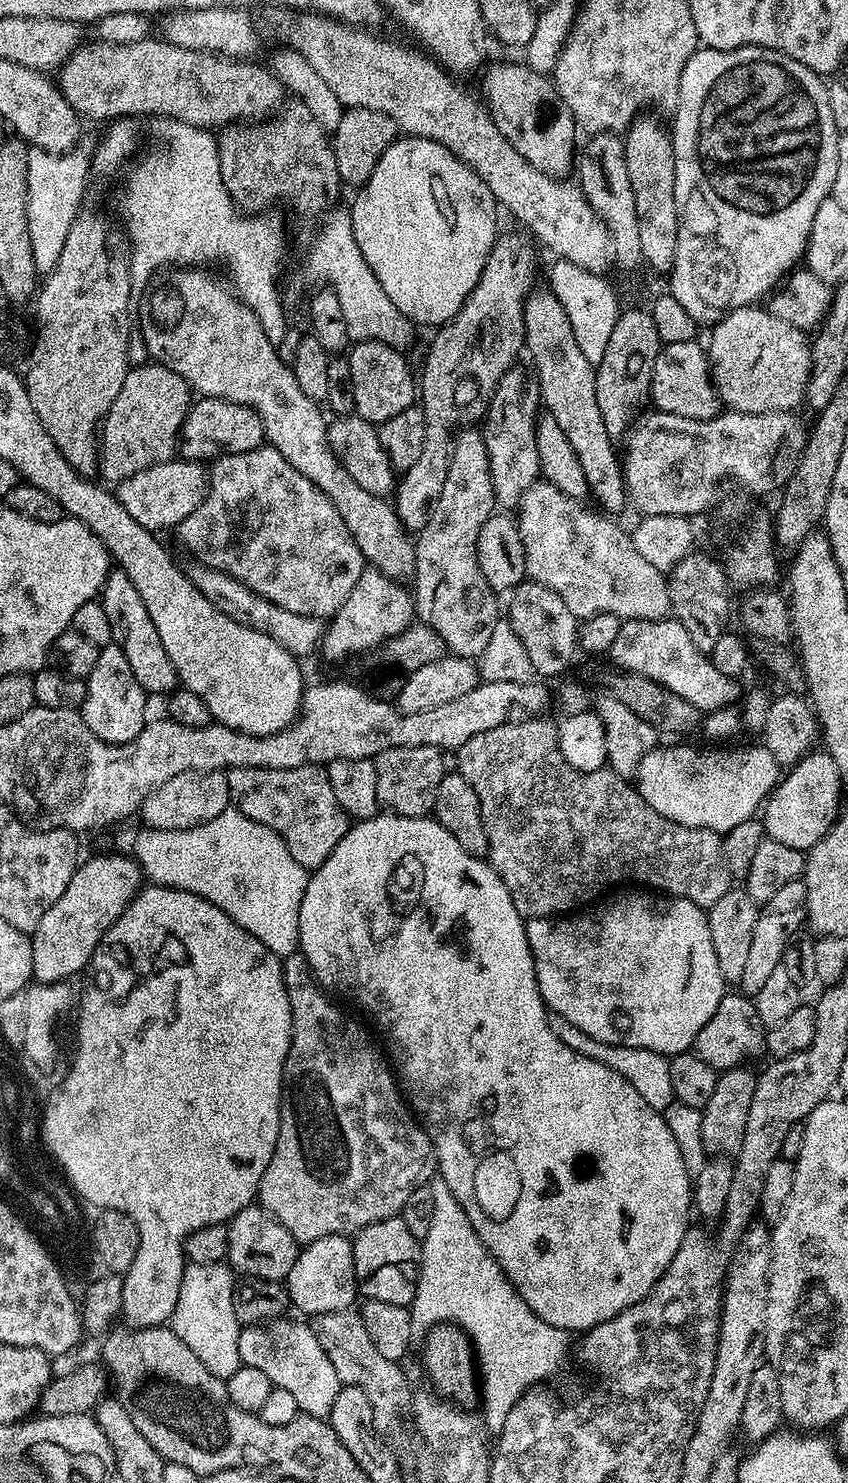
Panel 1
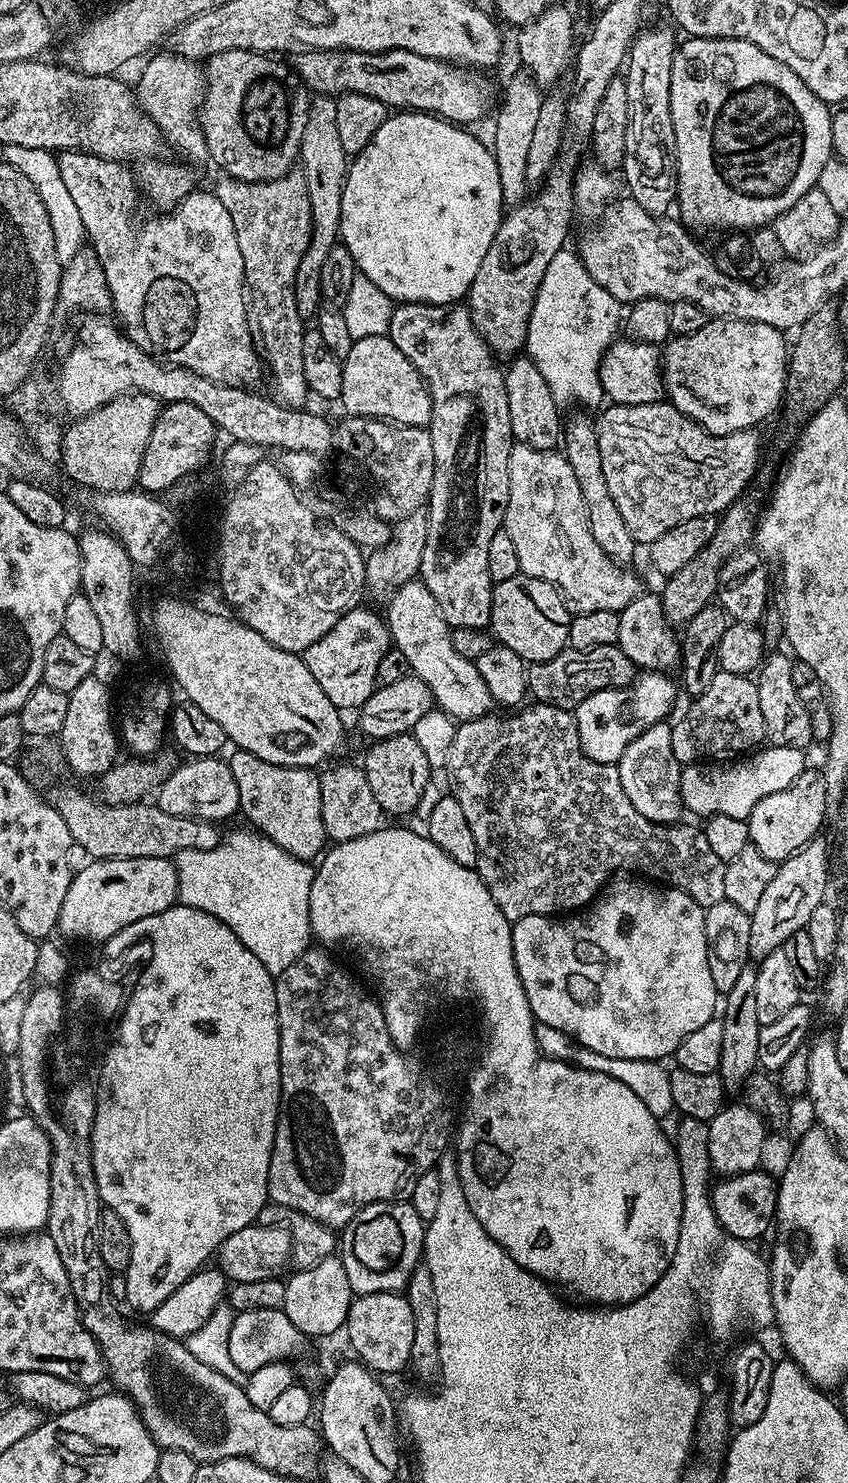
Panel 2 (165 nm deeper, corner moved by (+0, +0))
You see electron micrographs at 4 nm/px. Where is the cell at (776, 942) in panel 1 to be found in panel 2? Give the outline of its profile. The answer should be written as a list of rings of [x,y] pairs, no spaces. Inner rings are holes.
[[[818,835],[806,846],[799,848],[793,856],[786,858],[776,869],[770,886],[762,893],[757,908],[750,913],[749,957],[759,962],[774,950],[784,947],[786,938],[798,930],[807,928],[810,913],[825,903],[824,887],[828,884],[828,844],[823,835]]]

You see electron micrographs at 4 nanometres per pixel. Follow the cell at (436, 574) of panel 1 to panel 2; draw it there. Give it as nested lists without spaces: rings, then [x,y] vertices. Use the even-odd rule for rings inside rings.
[[[397,303],[392,310],[388,337],[414,362],[418,374],[422,374],[428,382],[428,393],[432,399],[432,417],[428,423],[428,433],[434,442],[434,482],[432,483],[432,495],[428,497],[426,515],[428,517],[428,529],[426,530],[426,550],[422,550],[422,566],[420,567],[419,579],[424,581],[426,590],[434,594],[434,602],[438,602],[438,610],[442,610],[442,618],[446,618],[448,627],[454,628],[482,628],[487,629],[490,625],[490,606],[492,605],[492,589],[494,587],[490,578],[490,566],[487,553],[490,550],[490,542],[494,534],[502,531],[504,526],[504,515],[508,505],[510,494],[510,450],[514,443],[512,431],[510,430],[510,402],[506,402],[506,386],[504,385],[504,368],[498,363],[497,357],[488,349],[488,343],[480,337],[474,322],[470,318],[467,307],[463,303],[454,304],[406,304]]]

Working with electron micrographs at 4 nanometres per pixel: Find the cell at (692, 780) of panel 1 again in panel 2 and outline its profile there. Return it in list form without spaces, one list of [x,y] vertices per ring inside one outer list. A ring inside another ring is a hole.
[[[772,744],[735,759],[738,760],[736,762],[687,765],[680,773],[680,799],[689,813],[694,812],[700,818],[724,816],[745,820],[762,798],[786,789],[807,769],[804,755],[805,751],[801,748]]]

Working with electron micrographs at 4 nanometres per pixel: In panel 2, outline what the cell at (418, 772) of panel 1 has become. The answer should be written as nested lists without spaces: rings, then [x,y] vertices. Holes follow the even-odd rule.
[[[412,734],[377,740],[371,746],[373,748],[365,754],[362,767],[366,779],[370,781],[374,799],[389,817],[410,815],[419,806],[420,799],[428,788],[428,779],[434,775],[434,769],[426,760],[425,751]]]

